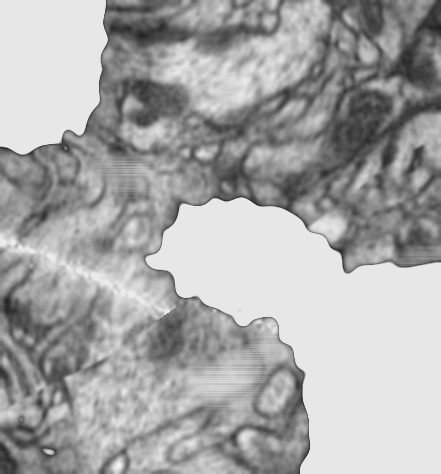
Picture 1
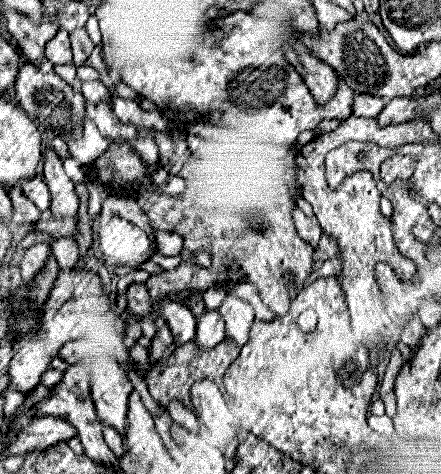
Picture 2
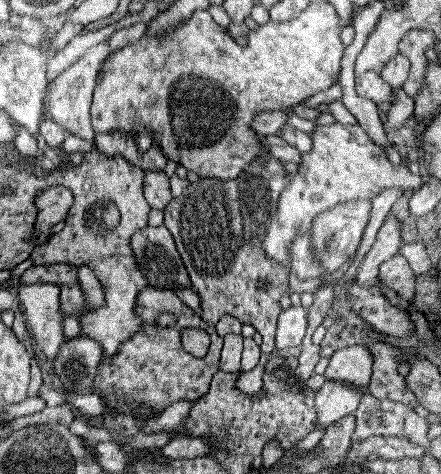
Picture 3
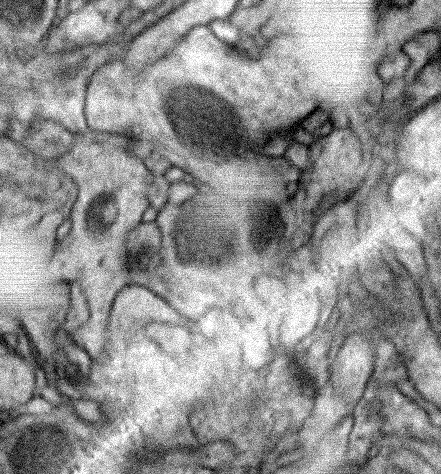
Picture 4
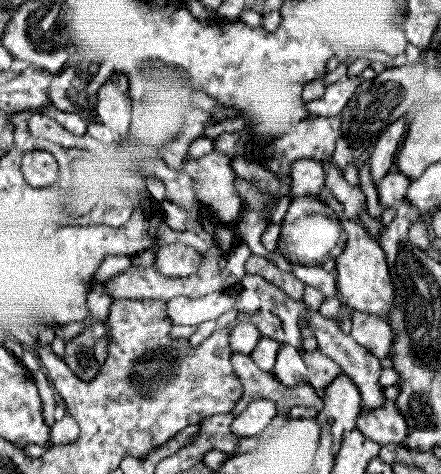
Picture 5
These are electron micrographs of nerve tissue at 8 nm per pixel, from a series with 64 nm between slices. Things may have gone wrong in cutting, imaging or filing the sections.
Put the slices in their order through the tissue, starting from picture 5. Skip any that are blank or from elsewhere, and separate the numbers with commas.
5, 1, 2, 4, 3

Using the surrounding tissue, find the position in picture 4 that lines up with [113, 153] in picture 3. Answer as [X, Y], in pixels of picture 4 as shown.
[114, 149]

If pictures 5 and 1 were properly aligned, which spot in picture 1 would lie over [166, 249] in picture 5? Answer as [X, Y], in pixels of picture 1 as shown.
[129, 218]

